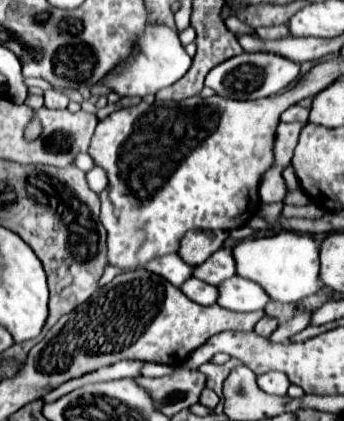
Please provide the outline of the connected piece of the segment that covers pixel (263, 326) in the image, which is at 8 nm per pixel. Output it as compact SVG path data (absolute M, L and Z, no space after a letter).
M265 315L265 317L255 325L255 333L267 339L267 337L271 337L271 333L277 329L277 325L279 325L279 323L277 323L277 319L273 319L273 317L267 317L267 315Z

